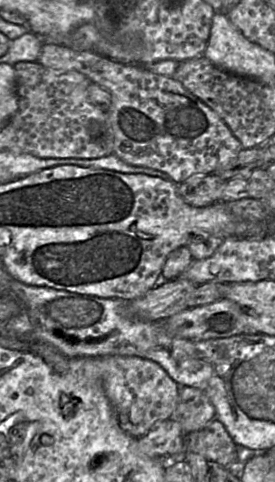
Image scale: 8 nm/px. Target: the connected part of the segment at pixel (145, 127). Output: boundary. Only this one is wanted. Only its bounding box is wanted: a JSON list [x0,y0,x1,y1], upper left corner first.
[37,43,244,184]

